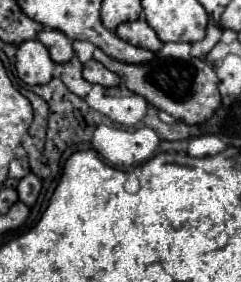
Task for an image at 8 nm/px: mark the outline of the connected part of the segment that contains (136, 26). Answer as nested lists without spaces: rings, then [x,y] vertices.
[[[138,19],[138,21],[132,21],[132,23],[122,23],[118,29],[116,29],[116,35],[136,47],[142,47],[142,49],[148,49],[152,53],[160,51],[162,49],[162,41],[156,37],[154,29],[144,21],[144,19]]]

